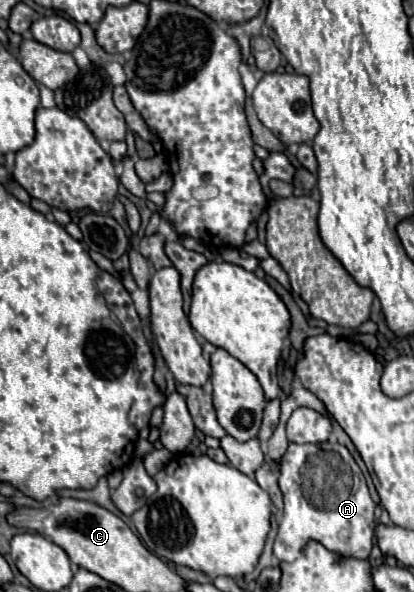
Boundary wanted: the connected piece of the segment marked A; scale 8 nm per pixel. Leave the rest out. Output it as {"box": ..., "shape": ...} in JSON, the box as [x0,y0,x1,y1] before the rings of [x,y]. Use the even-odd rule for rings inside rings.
{"box":[273,441,375,563],"shape":[[[329,441],[315,445],[289,443],[281,461],[279,489],[285,499],[283,519],[273,545],[273,555],[279,561],[293,563],[301,557],[309,541],[325,545],[325,549],[337,553],[341,559],[369,559],[375,503],[369,495],[363,473],[345,447]]]}

